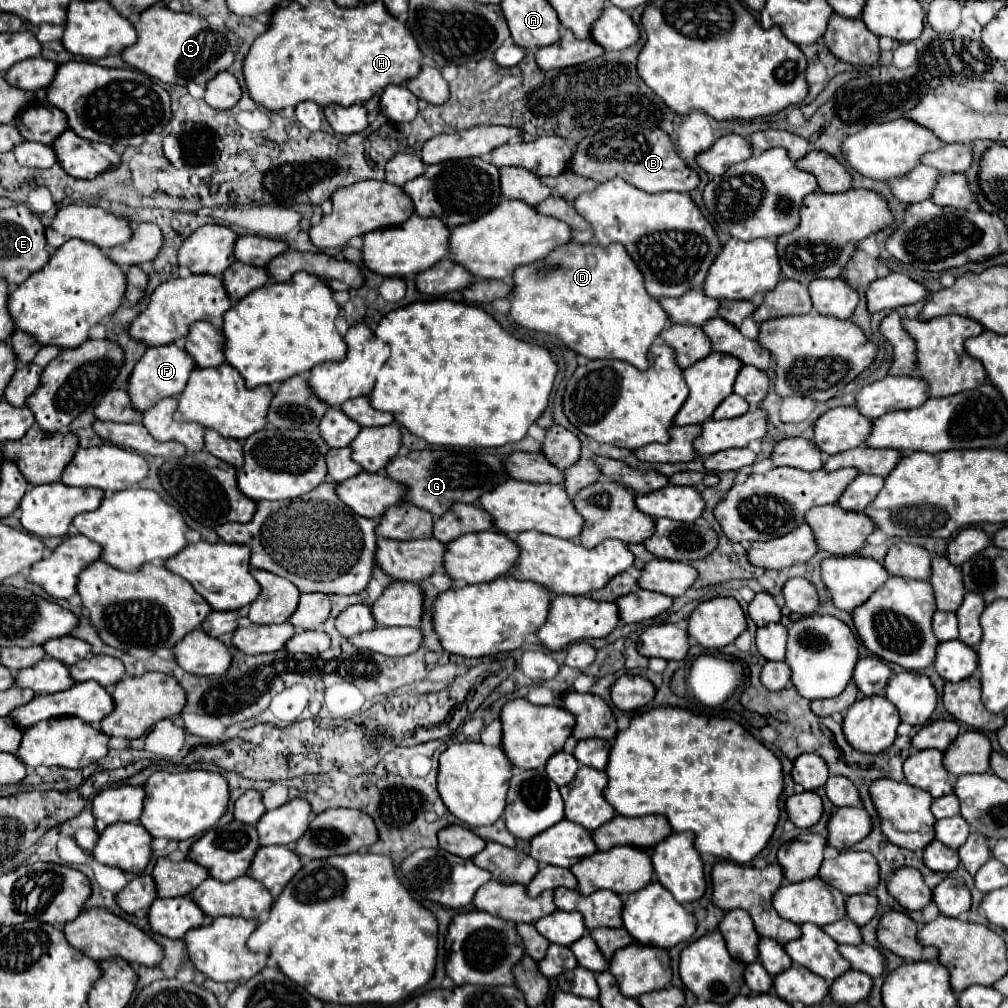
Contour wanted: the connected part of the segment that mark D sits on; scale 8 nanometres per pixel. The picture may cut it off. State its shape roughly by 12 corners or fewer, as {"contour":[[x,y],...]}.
{"contour":[[620,244],[516,268],[510,316],[648,368],[670,320]]}

